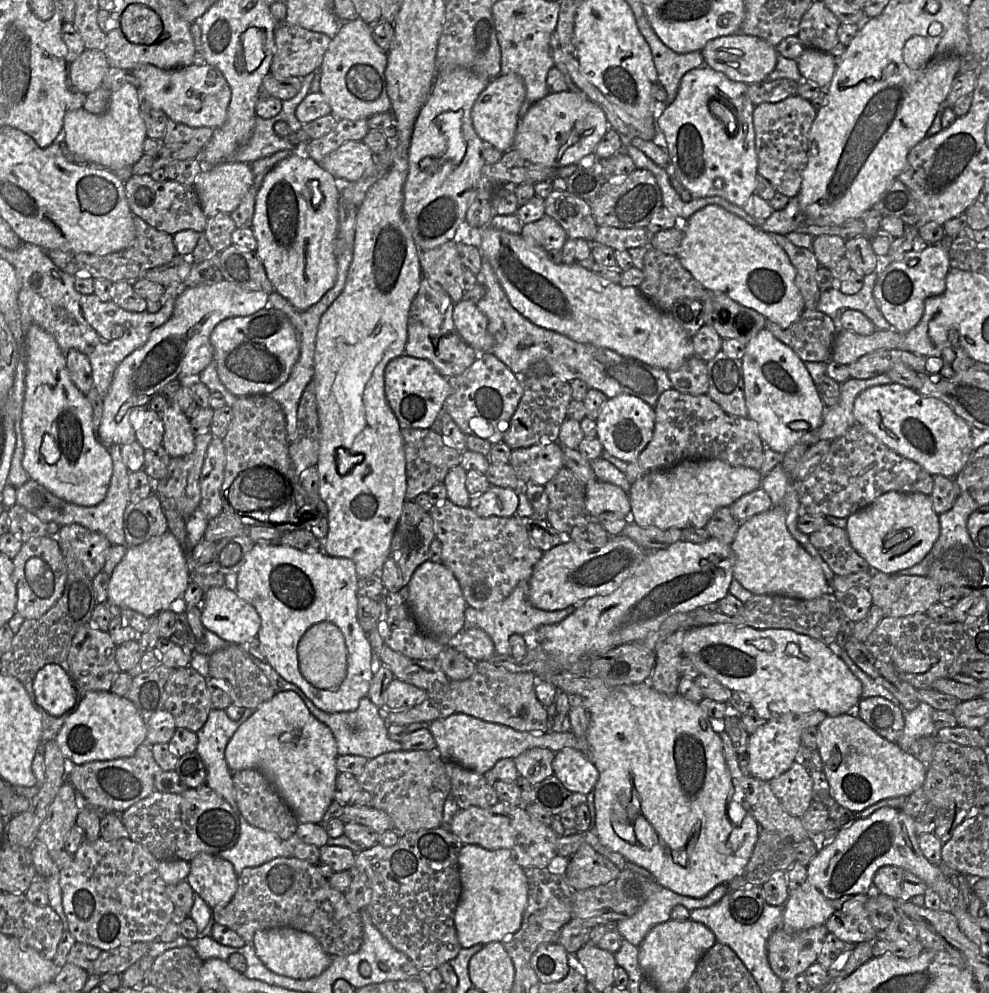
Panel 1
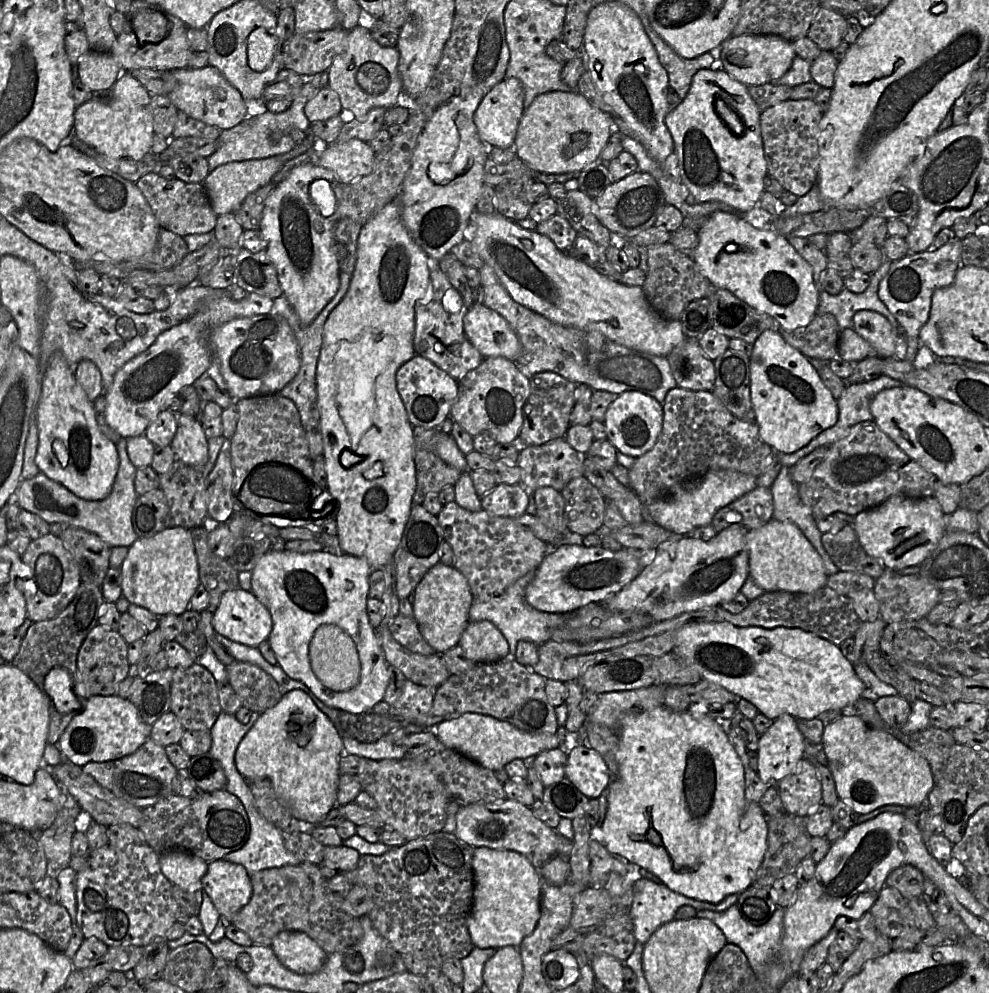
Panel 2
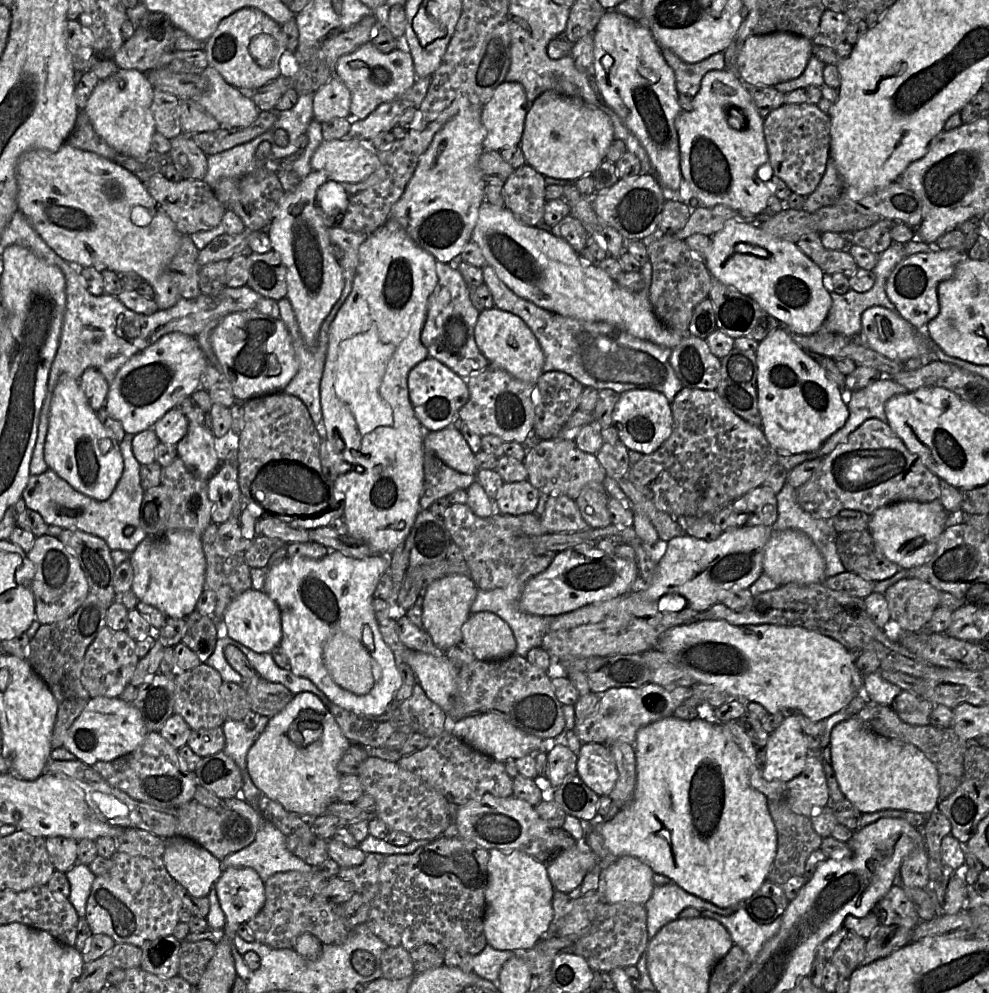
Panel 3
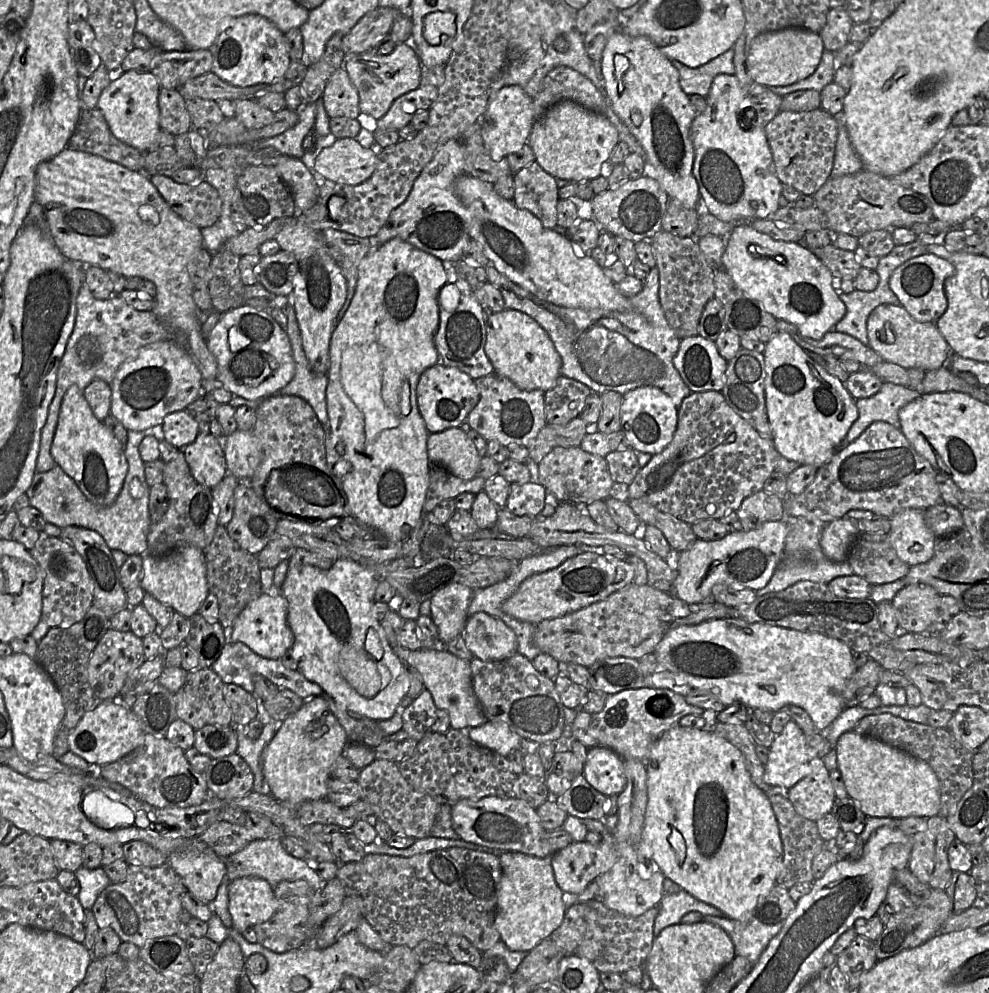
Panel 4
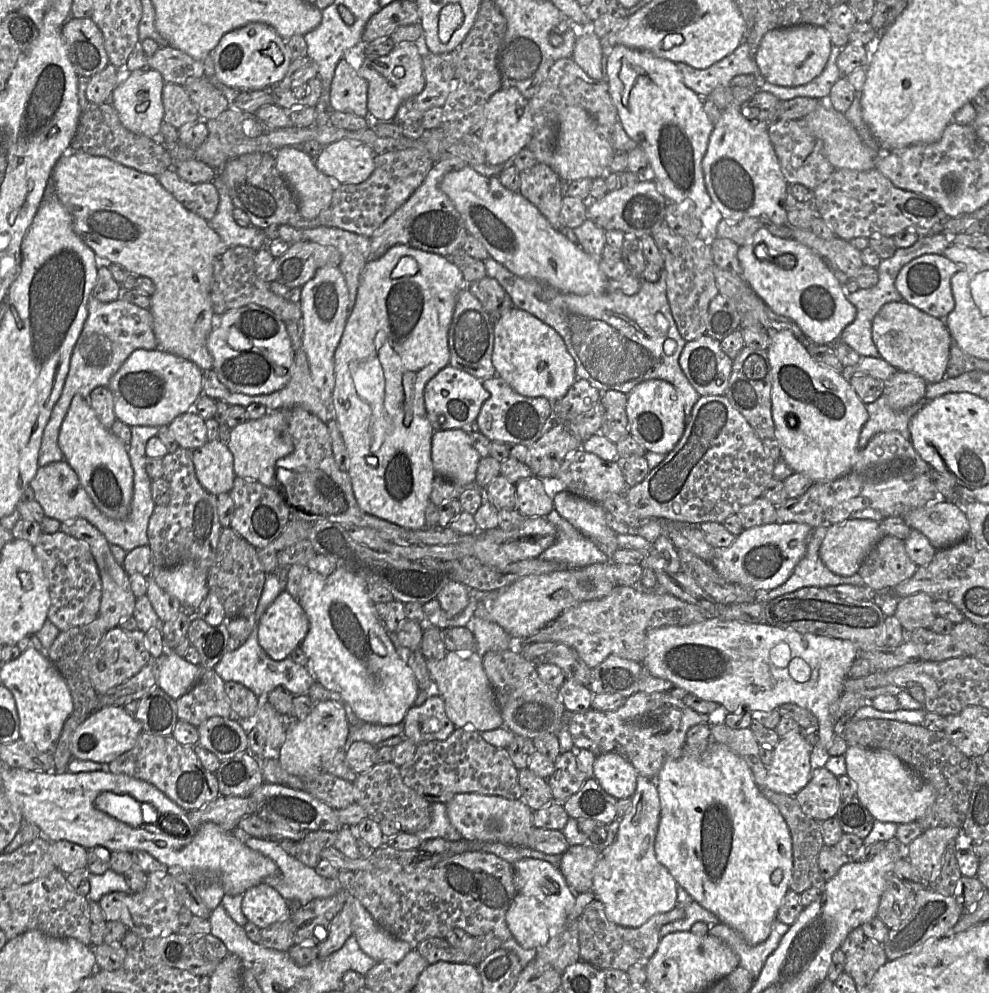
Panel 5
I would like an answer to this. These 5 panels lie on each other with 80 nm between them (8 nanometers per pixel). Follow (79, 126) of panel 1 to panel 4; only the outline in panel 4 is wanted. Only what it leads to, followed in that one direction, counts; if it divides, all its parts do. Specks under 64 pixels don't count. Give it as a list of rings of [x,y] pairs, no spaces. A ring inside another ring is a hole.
[[[134,70],[125,71],[120,77],[102,91],[97,102],[97,108],[102,112],[112,134],[125,144],[128,144],[142,152],[158,149],[156,147],[157,134],[160,132],[158,96],[161,86],[156,76],[148,72]]]

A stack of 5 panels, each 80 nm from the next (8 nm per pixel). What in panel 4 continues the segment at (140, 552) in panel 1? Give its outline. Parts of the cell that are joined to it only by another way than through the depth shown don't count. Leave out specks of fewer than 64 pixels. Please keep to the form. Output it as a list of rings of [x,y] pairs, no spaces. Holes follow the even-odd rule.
[[[182,546],[164,556],[145,553],[142,555],[142,566],[140,586],[144,591],[187,618],[198,612],[210,593],[204,553],[195,546]]]

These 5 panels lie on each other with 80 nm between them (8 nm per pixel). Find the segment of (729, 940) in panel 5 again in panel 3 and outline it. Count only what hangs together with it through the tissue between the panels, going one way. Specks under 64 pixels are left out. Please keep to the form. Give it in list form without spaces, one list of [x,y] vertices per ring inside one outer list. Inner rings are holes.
[[[740,907],[729,916],[721,916],[707,910],[702,911],[701,916],[716,920],[724,926],[733,944],[747,954],[751,964],[756,960],[765,943],[779,932],[783,920],[779,917],[771,924],[759,925],[751,919],[744,907]]]

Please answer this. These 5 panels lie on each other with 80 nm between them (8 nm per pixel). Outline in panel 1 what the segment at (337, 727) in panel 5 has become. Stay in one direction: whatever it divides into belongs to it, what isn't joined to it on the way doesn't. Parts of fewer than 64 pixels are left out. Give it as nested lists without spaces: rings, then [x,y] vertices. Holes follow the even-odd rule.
[[[278,692],[270,700],[260,704],[233,734],[225,748],[225,759],[232,771],[257,769],[274,786],[281,799],[294,812],[301,824],[321,824],[324,814],[334,800],[338,758],[337,743],[328,726],[315,718],[301,697],[293,692]]]

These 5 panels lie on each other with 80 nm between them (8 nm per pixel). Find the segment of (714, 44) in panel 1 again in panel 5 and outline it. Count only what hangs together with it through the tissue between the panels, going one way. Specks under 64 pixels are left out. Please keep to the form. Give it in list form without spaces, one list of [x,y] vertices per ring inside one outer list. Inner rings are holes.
[[[797,25],[767,32],[754,53],[760,75],[777,86],[798,86],[810,82],[825,68],[832,50],[829,33],[822,26]]]

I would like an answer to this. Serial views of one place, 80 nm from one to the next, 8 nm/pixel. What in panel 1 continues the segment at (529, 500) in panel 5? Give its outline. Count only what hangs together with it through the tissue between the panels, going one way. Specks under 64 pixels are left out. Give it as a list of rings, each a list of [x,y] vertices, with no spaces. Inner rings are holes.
[[[491,485],[479,496],[471,497],[468,507],[482,517],[516,516],[519,498],[515,489]]]

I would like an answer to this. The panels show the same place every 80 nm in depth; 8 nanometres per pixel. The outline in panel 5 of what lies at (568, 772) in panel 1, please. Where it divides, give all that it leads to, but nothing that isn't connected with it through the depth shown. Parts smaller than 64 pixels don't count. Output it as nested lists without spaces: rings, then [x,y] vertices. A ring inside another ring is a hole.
[[[610,752],[596,756],[593,778],[603,790],[616,799],[628,799],[636,790],[639,774],[623,756]]]

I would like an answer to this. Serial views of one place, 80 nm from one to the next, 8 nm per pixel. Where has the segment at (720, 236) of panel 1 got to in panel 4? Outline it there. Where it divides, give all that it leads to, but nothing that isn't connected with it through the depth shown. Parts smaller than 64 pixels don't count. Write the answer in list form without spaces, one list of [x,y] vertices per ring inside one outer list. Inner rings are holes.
[[[738,223],[726,238],[721,262],[724,270],[739,289],[749,298],[757,300],[764,310],[777,320],[784,320],[795,325],[804,337],[821,339],[827,332],[834,329],[846,313],[845,304],[840,300],[838,291],[835,291],[832,286],[834,277],[831,271],[802,242],[774,240],[747,223]]]

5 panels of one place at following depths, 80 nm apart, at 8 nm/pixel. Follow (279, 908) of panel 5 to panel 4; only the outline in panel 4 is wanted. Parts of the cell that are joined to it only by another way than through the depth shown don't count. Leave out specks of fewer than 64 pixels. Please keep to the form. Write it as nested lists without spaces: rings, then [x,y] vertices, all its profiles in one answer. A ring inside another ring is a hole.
[[[241,877],[228,883],[228,910],[232,917],[232,929],[242,933],[245,929],[269,920],[278,909],[274,888],[257,877]]]

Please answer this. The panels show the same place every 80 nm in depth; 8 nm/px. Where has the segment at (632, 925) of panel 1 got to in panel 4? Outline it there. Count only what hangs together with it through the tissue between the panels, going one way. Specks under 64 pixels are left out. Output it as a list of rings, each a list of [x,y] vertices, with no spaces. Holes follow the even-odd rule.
[[[684,890],[664,894],[657,908],[658,914],[653,929],[655,936],[664,928],[681,923],[682,917],[692,911],[699,912],[703,916],[725,916],[718,908],[696,899]]]

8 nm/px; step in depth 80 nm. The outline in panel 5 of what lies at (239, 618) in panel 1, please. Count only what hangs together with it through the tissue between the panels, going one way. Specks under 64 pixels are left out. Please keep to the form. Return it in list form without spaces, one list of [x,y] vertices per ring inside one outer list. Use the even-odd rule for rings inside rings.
[[[283,591],[257,623],[258,642],[270,658],[282,661],[300,647],[308,628],[307,616],[298,601]]]

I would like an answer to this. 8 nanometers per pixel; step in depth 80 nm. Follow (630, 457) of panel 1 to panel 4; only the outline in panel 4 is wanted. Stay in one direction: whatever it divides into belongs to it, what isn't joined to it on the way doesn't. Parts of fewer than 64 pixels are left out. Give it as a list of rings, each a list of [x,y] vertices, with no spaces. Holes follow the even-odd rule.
[[[639,387],[623,395],[621,404],[621,431],[627,446],[635,452],[651,455],[662,452],[672,441],[678,423],[678,407],[661,389]]]

